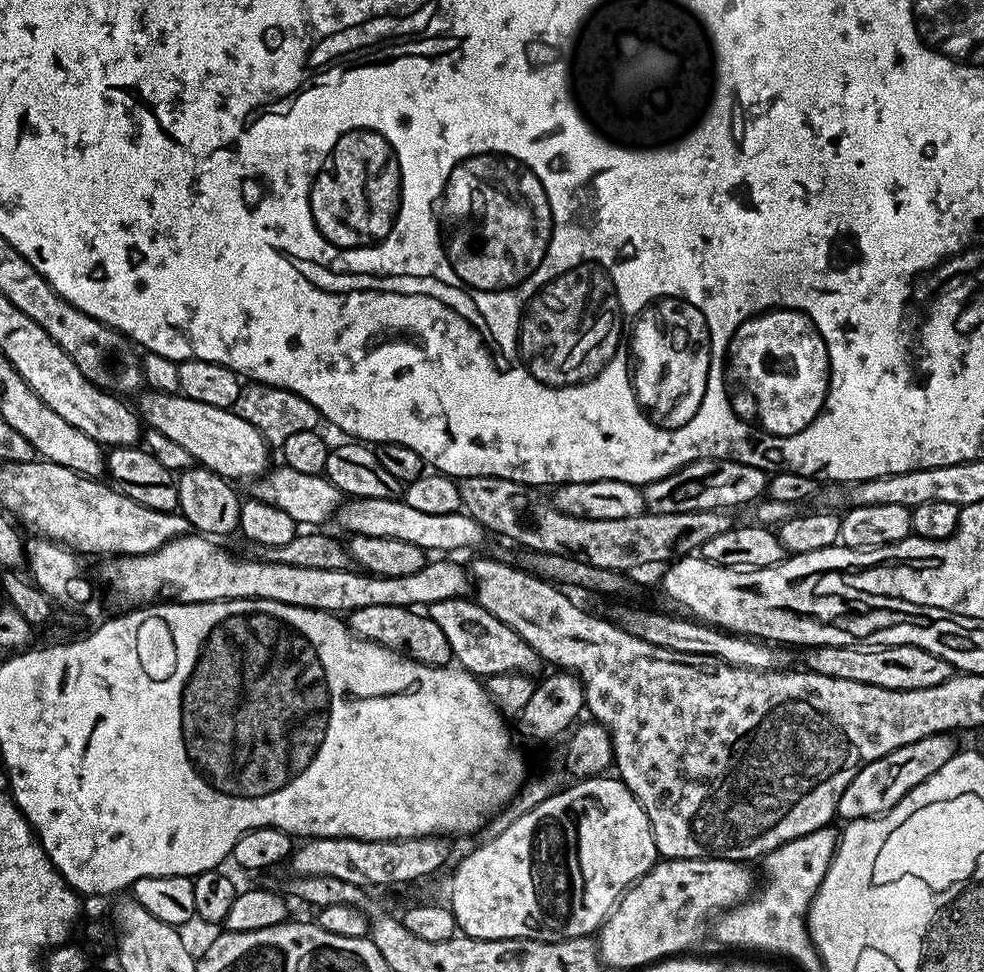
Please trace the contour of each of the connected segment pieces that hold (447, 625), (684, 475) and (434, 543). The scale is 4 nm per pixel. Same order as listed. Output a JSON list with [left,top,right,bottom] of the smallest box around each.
[[426,596,542,678],[642,460,769,512],[334,498,486,554]]

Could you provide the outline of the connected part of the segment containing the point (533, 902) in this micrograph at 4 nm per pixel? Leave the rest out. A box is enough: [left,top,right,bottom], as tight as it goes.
[450,774,658,942]

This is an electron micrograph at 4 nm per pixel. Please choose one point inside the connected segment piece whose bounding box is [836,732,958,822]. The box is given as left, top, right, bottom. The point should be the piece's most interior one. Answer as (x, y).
(879, 786)

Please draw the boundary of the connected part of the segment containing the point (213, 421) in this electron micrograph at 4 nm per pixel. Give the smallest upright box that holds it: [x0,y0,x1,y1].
[138,390,270,482]

